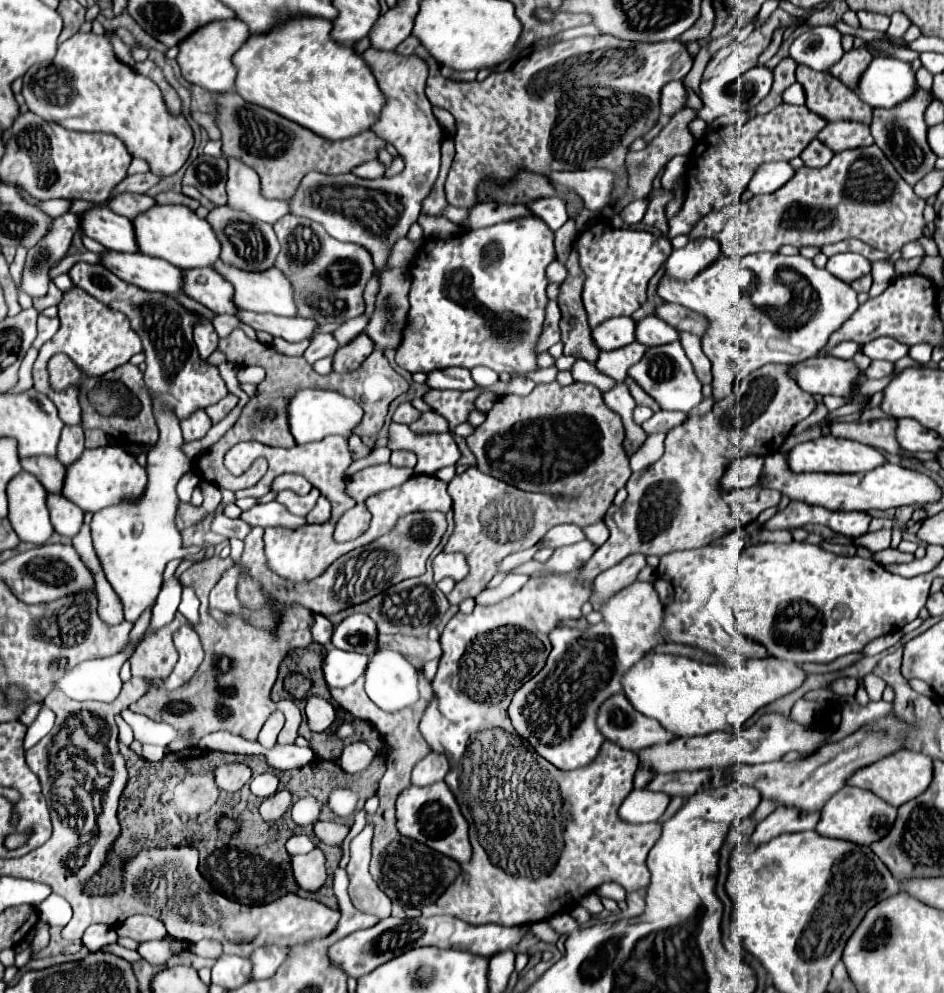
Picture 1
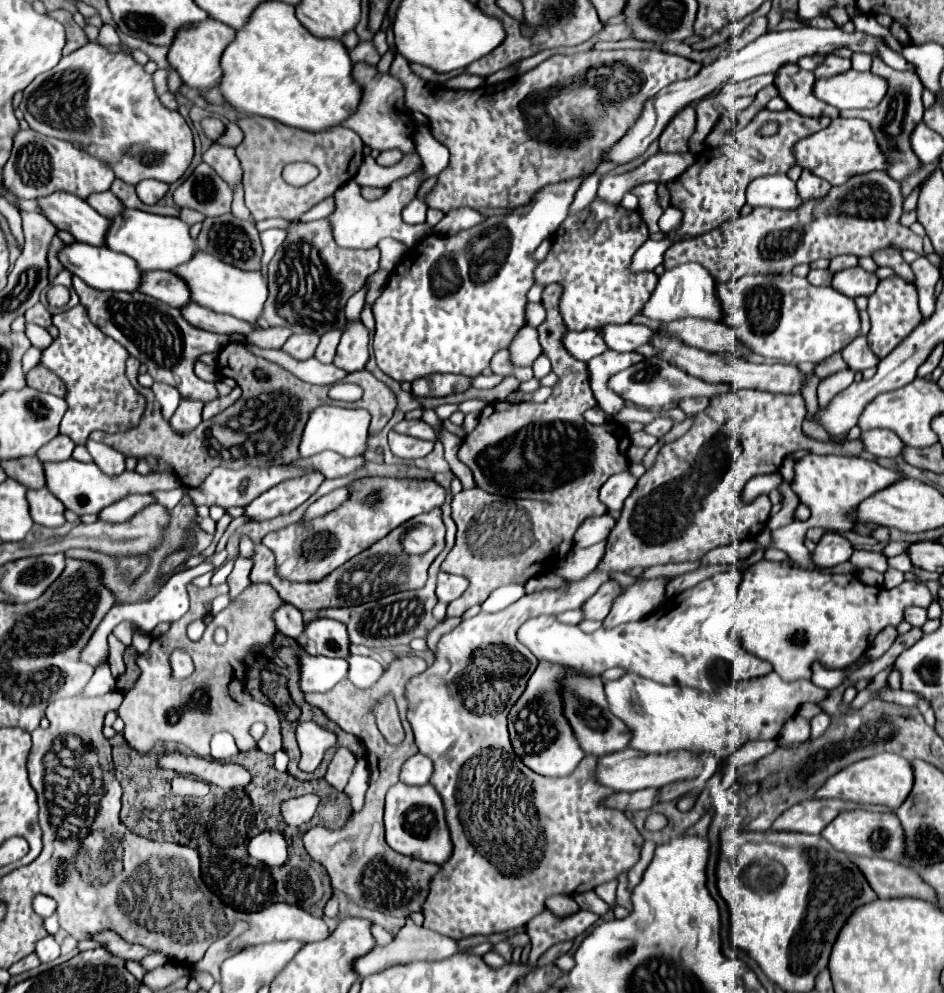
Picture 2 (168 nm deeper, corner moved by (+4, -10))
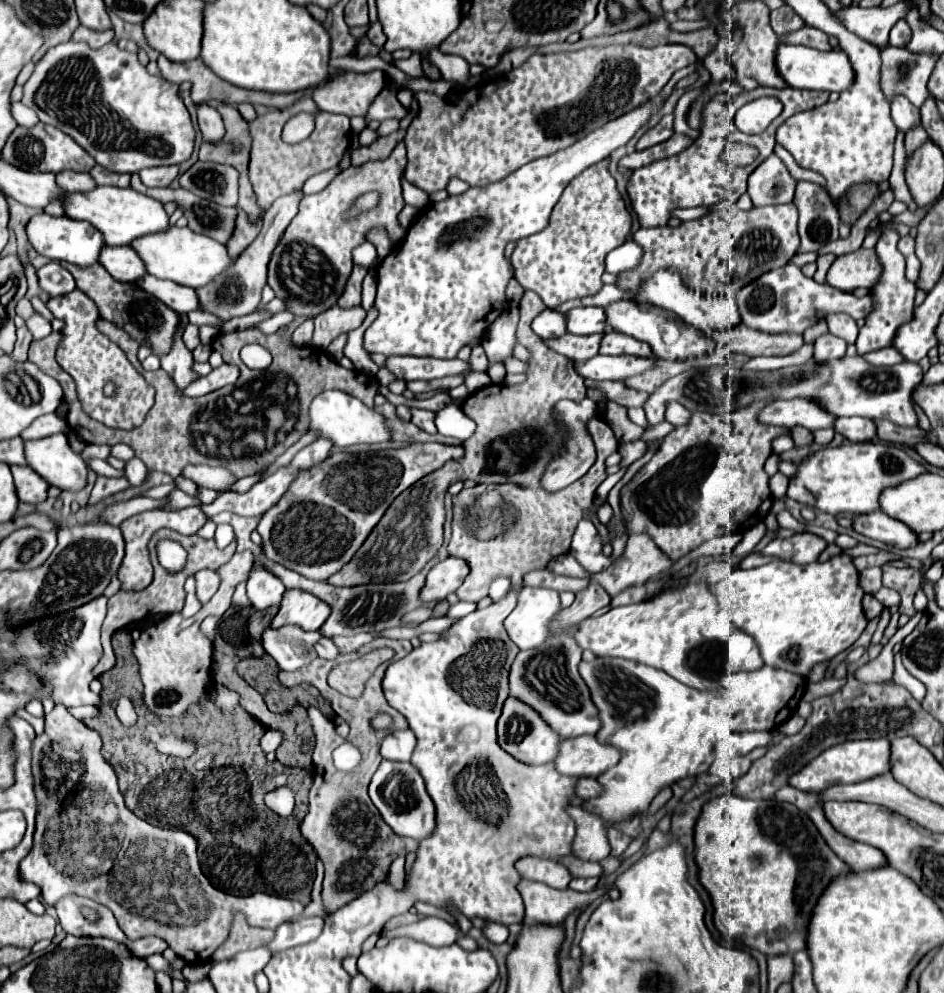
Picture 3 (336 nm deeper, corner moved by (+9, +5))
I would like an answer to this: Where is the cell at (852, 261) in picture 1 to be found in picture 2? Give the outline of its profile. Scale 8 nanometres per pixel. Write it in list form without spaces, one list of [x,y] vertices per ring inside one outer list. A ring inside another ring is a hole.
[[[854,266],[836,272],[832,278],[832,288],[850,298],[856,298],[856,296],[870,296],[876,290],[878,282],[880,280],[874,274],[866,272],[860,266]]]

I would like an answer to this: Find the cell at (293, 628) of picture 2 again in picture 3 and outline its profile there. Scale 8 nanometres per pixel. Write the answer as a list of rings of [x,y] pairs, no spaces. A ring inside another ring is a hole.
[[[253,567],[247,579],[247,597],[255,609],[267,609],[269,605],[279,605],[285,585],[267,569]]]

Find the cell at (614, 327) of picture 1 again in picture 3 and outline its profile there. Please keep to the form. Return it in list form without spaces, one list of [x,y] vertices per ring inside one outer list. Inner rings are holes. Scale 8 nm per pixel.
[[[545,309],[531,321],[531,329],[541,337],[541,339],[551,339],[551,337],[561,337],[567,333],[563,325],[563,315],[551,309]]]

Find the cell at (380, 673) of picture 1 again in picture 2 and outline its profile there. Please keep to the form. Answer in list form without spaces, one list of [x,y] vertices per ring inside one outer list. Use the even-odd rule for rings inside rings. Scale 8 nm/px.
[[[352,656],[352,658],[348,658],[348,664],[350,664],[348,680],[360,690],[374,686],[384,674],[384,666],[380,662],[376,662],[374,658]]]

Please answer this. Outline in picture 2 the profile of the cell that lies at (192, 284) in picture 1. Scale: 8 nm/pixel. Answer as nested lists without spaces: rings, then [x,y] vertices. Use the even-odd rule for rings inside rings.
[[[144,272],[142,292],[174,308],[184,308],[192,302],[188,284],[172,272]]]

